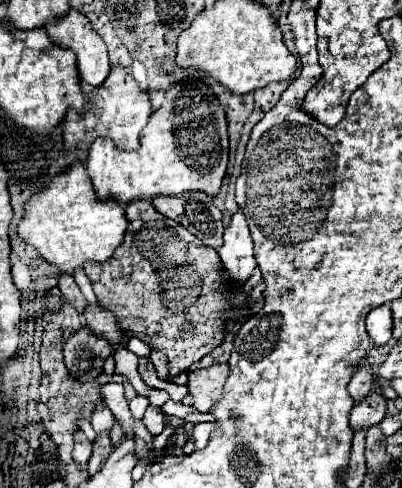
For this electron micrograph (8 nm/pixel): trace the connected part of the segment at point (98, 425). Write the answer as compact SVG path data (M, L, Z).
M101 397L99 407L95 407L95 415L91 415L91 425L97 433L103 433L103 431L109 431L113 423L115 423L115 417L109 411L109 407L103 403L103 397Z

